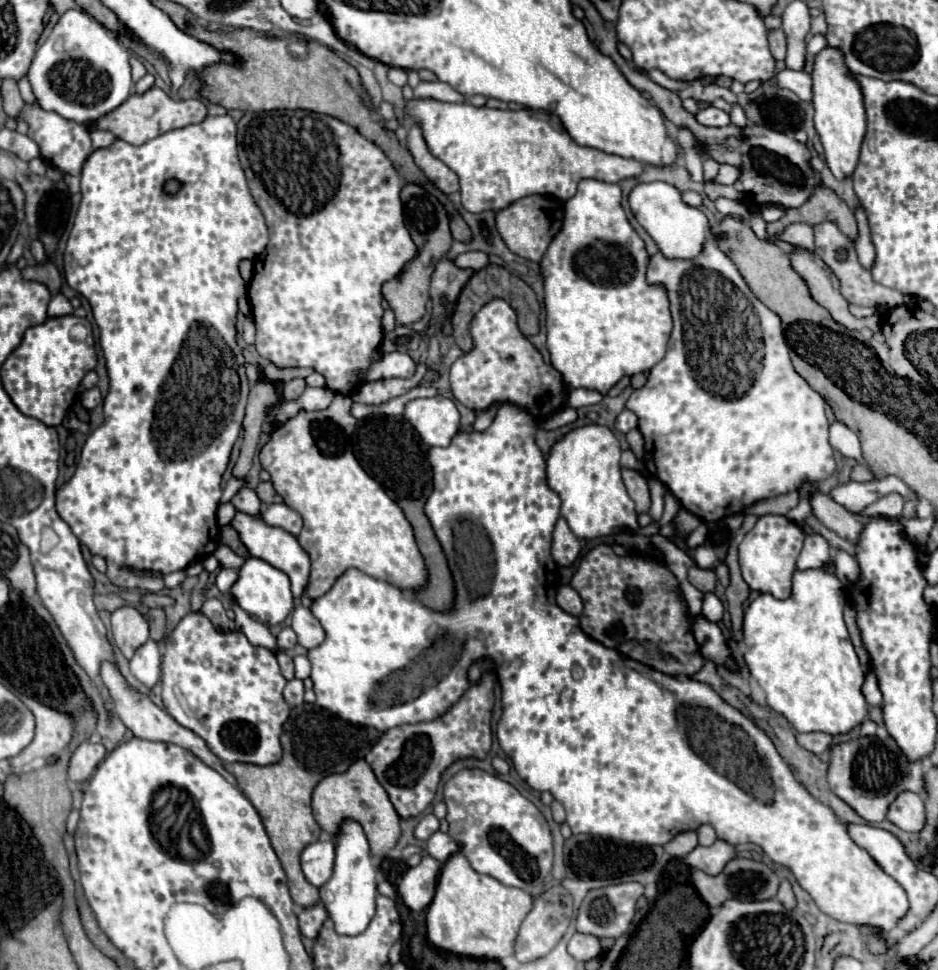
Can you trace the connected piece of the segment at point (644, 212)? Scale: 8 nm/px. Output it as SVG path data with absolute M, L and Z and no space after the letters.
M643 182L629 192L629 206L637 222L651 234L657 248L667 258L695 258L705 240L713 240L707 216L699 208L691 208L681 200L681 192L667 182Z

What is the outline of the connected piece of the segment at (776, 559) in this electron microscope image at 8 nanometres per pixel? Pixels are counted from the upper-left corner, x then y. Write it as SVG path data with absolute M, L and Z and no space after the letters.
M765 514L757 520L755 528L739 544L739 564L745 582L751 590L769 592L779 600L791 596L791 576L795 572L797 556L803 548L803 530L797 522L791 522L787 516Z

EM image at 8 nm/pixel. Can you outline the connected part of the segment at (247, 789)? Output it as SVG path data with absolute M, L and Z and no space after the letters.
M303 704L293 708L289 720L285 722L281 734L283 758L277 764L269 764L267 768L257 768L253 764L241 764L241 762L225 764L225 770L237 778L237 784L243 790L243 794L261 814L271 844L287 874L291 898L295 900L295 904L303 908L315 906L319 902L319 890L305 880L299 864L303 848L311 842L317 842L321 834L321 828L311 812L311 792L323 776L345 772L357 758L363 758L373 746L371 740L375 740L375 732L367 732L367 728L359 726L359 740L357 740L355 724L345 722L319 706Z

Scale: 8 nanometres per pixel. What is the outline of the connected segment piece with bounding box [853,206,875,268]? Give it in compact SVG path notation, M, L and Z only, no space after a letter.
M857 206L853 212L855 212L857 224L859 224L859 238L855 242L857 256L859 256L859 262L865 268L869 268L871 262L875 260L875 250L873 250L873 244L871 244L871 232L869 232L869 226L867 226L867 216L865 216L865 212L863 212L861 206Z

